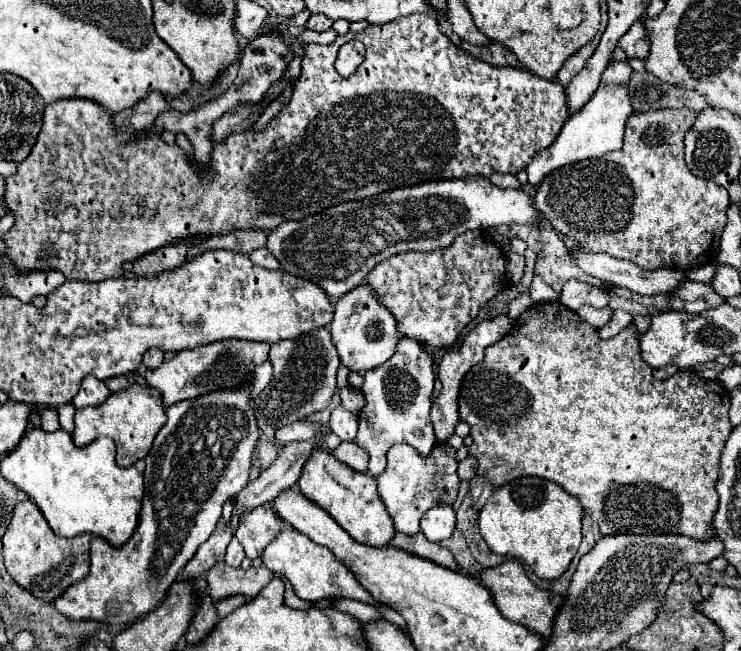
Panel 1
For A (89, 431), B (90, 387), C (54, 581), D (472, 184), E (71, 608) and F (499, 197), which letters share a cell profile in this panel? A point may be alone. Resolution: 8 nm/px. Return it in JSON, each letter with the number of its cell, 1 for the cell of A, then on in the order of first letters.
{"A":1,"B":2,"C":3,"D":4,"E":5,"F":4}

